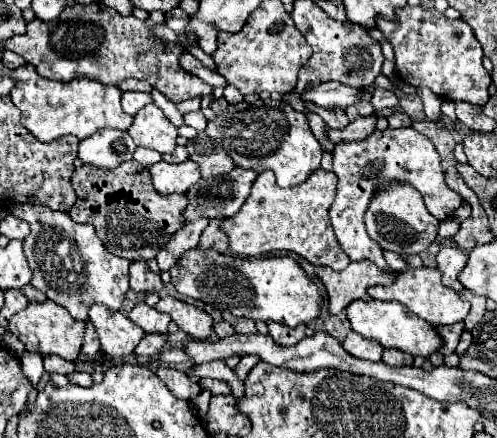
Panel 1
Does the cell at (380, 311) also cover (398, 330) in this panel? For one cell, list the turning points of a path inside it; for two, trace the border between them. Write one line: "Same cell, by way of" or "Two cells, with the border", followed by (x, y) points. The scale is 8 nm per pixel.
Same cell, by way of (390, 309)

